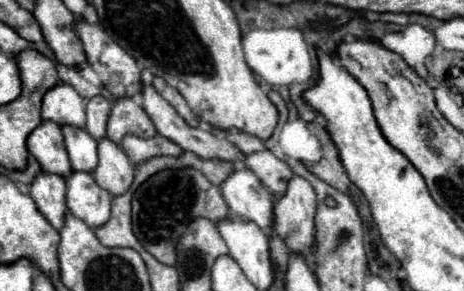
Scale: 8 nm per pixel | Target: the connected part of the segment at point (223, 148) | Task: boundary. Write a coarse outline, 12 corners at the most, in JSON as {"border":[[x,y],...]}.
{"border":[[151,86],[141,106],[157,132],[183,150],[211,160],[243,160],[223,136],[191,128]]}

